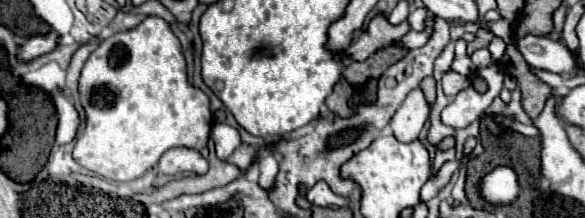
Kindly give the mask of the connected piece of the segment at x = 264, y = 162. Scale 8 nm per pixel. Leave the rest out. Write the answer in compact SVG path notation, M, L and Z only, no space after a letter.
M264 155L264 157L258 157L256 159L256 165L260 169L260 185L264 189L268 189L272 183L274 183L274 177L278 173L278 161L274 159L274 155Z

